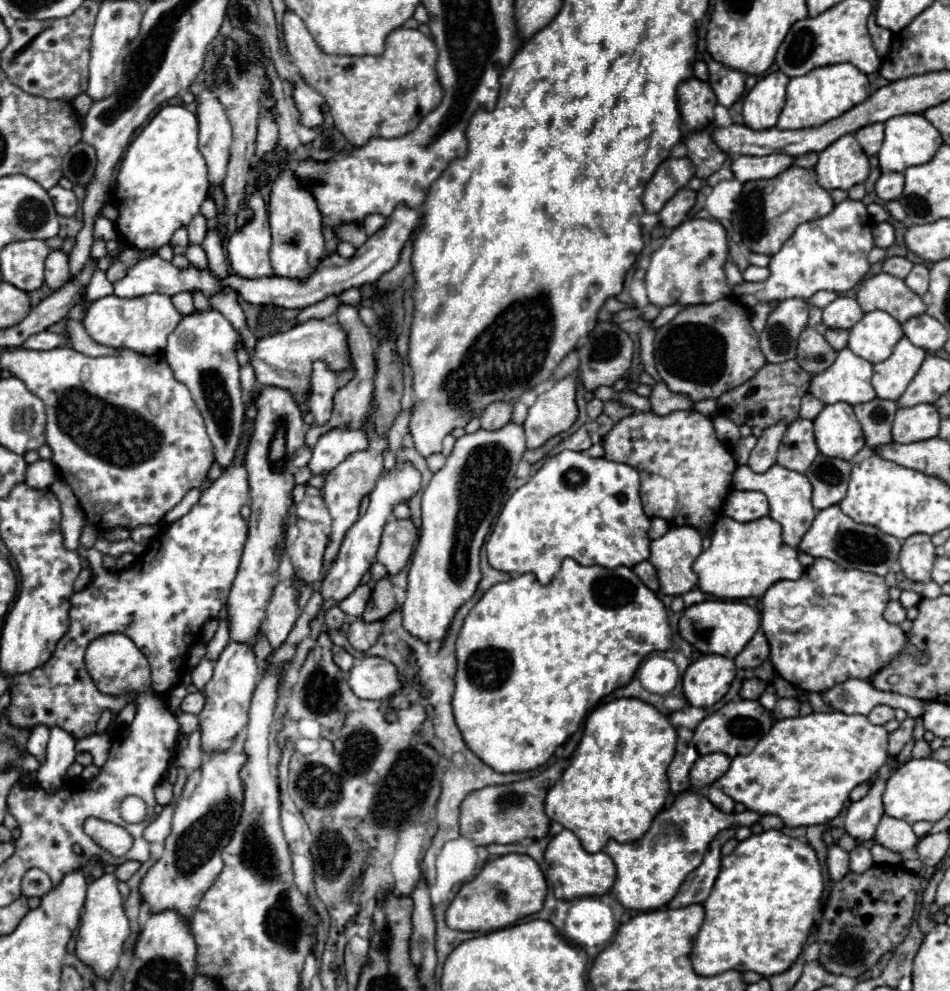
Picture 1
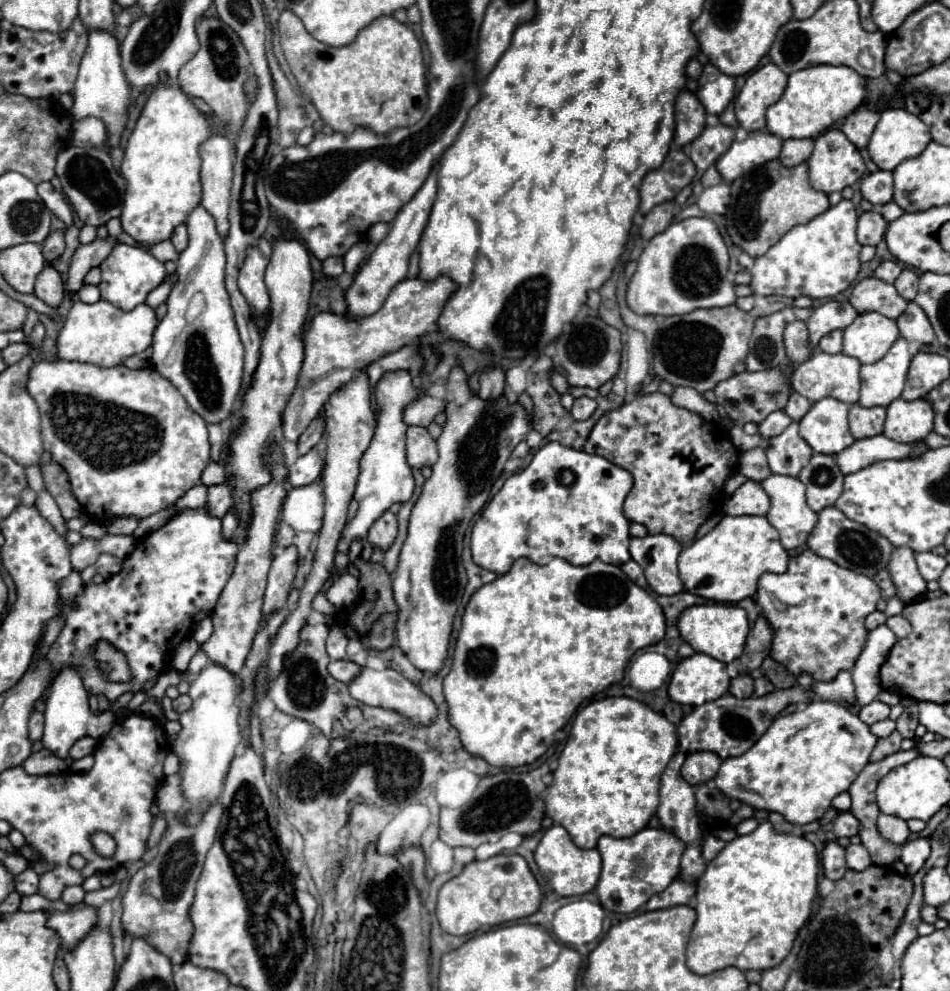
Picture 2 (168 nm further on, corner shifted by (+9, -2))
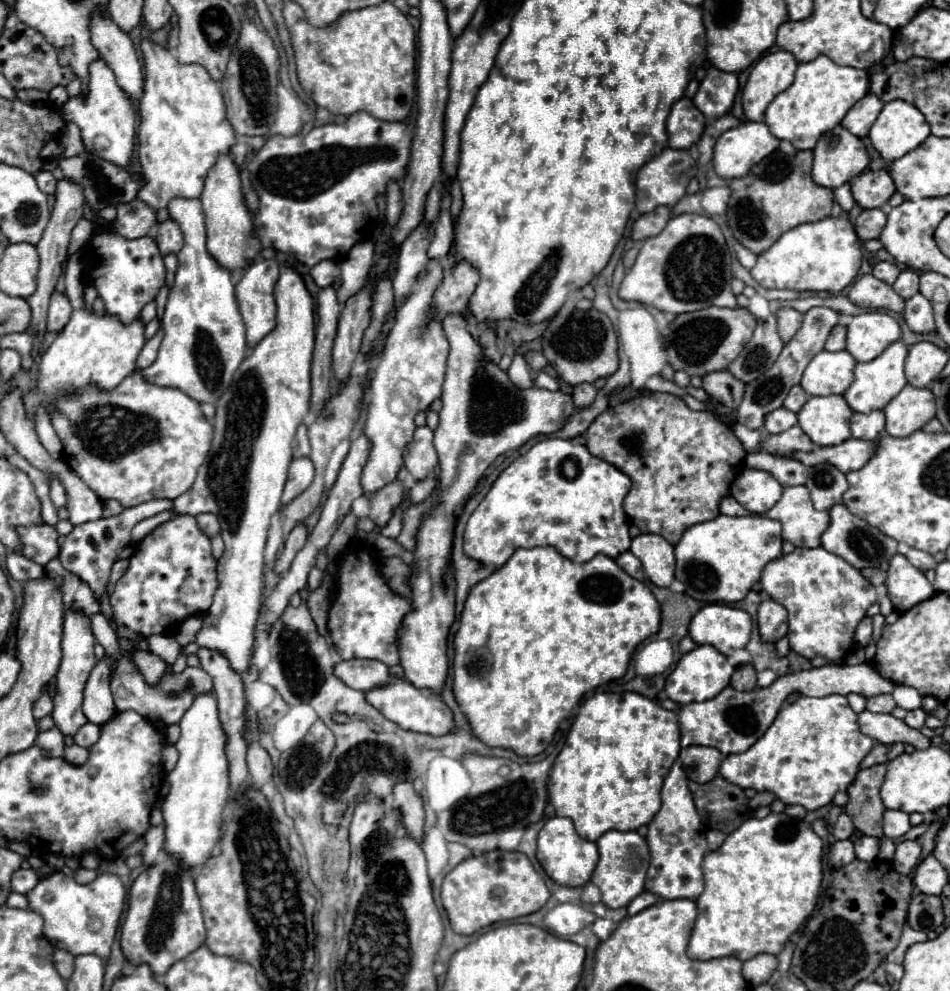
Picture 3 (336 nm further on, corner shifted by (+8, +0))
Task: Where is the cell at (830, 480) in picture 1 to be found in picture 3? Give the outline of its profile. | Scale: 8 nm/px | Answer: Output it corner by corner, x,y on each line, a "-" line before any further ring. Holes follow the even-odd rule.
822,463
808,469
806,487
816,509
830,509
842,501
842,495
848,489
848,481
842,471
828,463

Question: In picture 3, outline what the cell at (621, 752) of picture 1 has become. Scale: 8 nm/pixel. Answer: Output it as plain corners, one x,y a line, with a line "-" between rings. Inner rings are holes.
594,693
580,705
566,743
552,765
548,779
550,803
554,805
556,815
574,821
578,835
584,839
596,841
610,829
634,831
648,825
660,811
660,789
670,767
678,759
678,753
680,729
674,711
660,707
640,693

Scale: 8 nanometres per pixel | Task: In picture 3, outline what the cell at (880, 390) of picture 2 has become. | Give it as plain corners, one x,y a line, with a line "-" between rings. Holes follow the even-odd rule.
896,341
880,357
868,363
858,363
854,367
854,381
844,391
844,399
848,401
850,409
858,413
870,413
874,409
884,409
884,405
888,405
888,401
896,397
896,393
900,393
900,389
906,385
906,375
904,375
906,355
908,355
908,349
900,341

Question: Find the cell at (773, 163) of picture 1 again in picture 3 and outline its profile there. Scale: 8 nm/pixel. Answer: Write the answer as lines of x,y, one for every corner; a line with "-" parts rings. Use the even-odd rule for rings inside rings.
744,121
738,127
724,131
714,145
714,171
722,179
744,177
752,165
776,151
780,141
772,137
766,123

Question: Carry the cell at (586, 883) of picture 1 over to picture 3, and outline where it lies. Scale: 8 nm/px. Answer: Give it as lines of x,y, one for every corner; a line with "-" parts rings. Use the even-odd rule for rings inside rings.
552,817
544,823
544,827
538,833
538,853
536,853
540,865
544,867
546,875
554,879
560,885
566,887
582,887
590,881
596,863
598,863
598,847
594,841
582,839
570,817

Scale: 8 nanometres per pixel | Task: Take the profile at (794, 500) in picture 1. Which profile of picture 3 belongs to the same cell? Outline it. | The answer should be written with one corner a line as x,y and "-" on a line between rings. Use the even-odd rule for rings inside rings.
804,485
786,487
780,501
768,511
770,519
782,523
782,537
796,547
820,547
820,537
830,525
828,511
818,511

